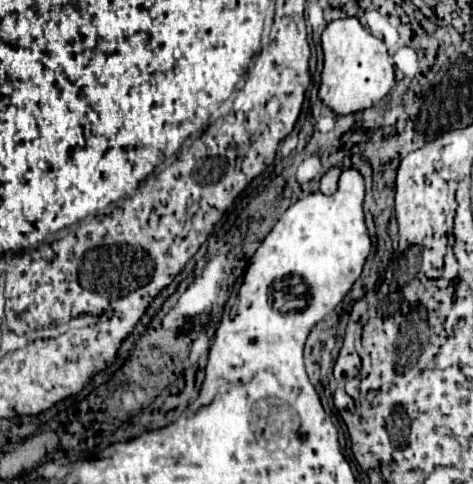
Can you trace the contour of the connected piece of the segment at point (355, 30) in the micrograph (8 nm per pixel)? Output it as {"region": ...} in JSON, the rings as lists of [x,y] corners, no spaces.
{"region":[[[357,17],[333,21],[321,35],[323,71],[319,99],[337,115],[351,115],[377,105],[395,85],[393,63],[381,39],[373,37]]]}

